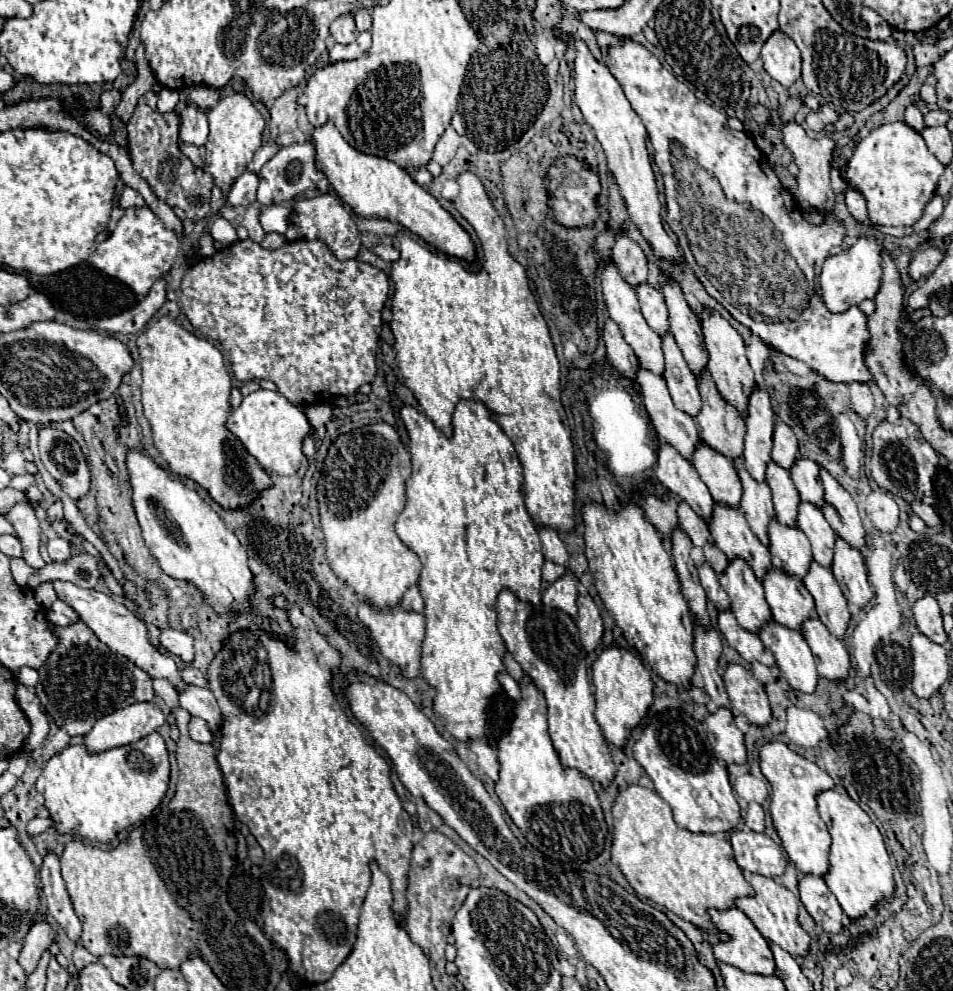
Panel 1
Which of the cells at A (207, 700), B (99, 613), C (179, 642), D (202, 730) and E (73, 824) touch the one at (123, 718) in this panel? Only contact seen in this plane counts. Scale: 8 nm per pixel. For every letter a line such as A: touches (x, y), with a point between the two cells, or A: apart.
A: apart
B: apart
C: apart
D: apart
E: touches (117, 746)

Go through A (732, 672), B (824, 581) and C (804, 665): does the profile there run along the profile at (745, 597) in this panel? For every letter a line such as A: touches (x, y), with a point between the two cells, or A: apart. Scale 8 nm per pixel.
A: apart
B: apart
C: touches (763, 624)

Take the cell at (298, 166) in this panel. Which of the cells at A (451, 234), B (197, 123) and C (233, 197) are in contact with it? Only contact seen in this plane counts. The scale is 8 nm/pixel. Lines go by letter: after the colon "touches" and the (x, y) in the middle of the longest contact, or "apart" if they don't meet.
A: touches (315, 166)
B: apart
C: touches (257, 186)

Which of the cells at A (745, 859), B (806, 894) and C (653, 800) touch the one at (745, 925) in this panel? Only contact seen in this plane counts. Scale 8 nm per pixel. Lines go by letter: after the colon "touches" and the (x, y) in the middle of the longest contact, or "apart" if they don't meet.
A: apart
B: apart
C: touches (711, 920)

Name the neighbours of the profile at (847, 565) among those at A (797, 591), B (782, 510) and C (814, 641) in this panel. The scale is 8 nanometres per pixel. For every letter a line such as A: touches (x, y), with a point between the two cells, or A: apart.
A: apart
B: apart
C: apart

